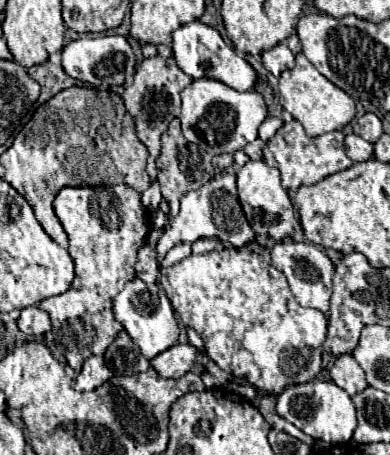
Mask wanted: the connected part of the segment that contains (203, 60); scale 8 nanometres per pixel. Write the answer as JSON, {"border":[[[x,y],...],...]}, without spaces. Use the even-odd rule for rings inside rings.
{"border":[[[192,21],[176,29],[172,37],[174,37],[174,59],[178,67],[192,79],[212,77],[236,91],[250,91],[256,85],[256,71],[252,69],[252,65],[240,55],[236,55],[236,51],[224,43],[224,39],[216,29],[204,25],[202,21]]]}

